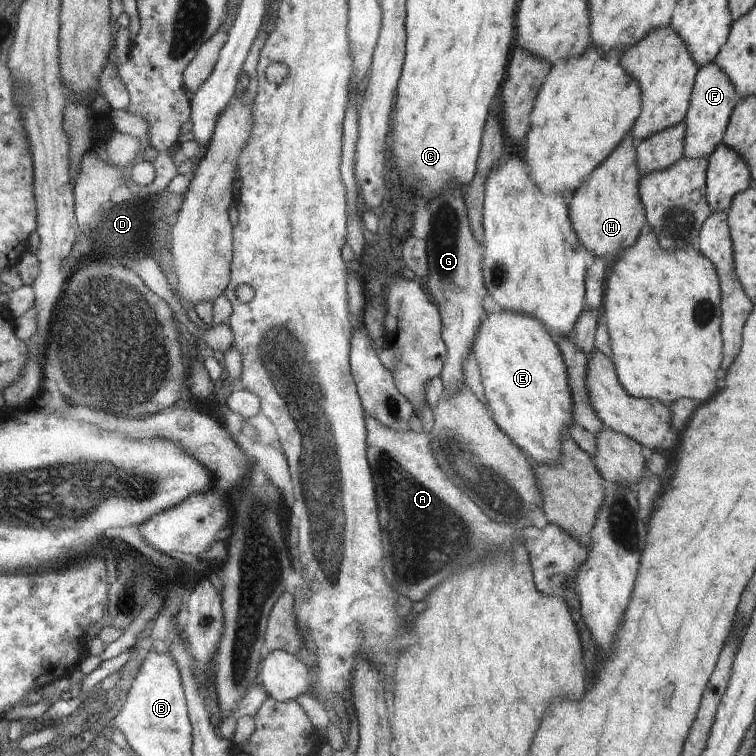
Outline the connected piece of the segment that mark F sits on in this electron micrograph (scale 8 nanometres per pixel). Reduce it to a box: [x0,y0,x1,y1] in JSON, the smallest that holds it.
[684,61,741,159]

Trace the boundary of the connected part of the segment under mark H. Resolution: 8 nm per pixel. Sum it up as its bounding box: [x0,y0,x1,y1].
[572,136,646,262]

